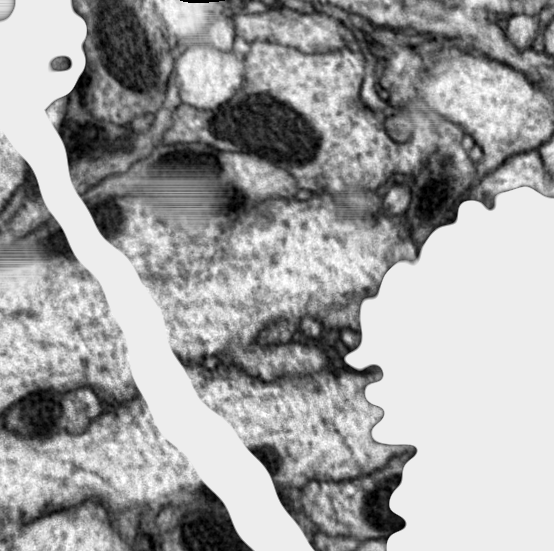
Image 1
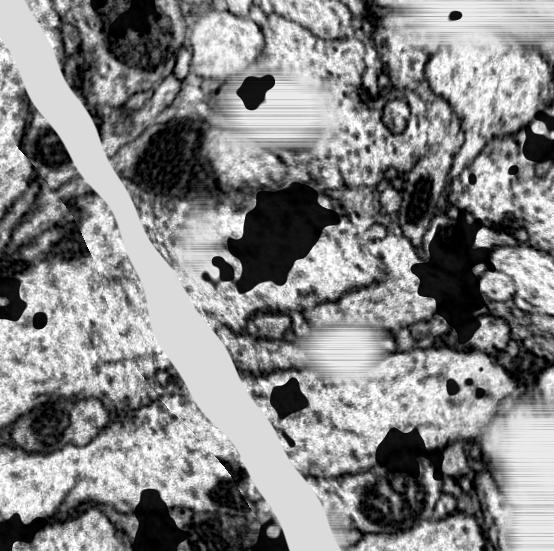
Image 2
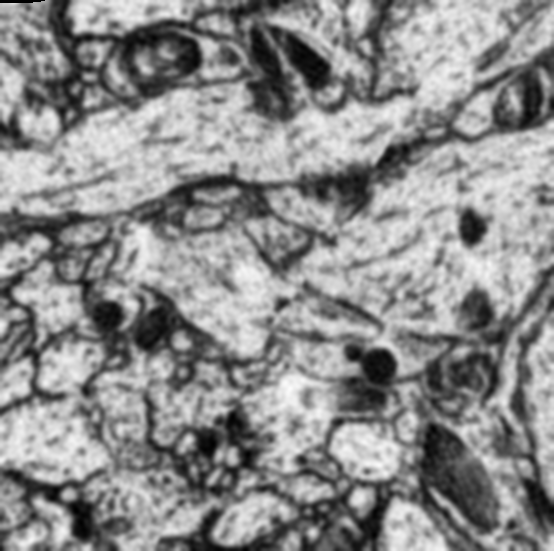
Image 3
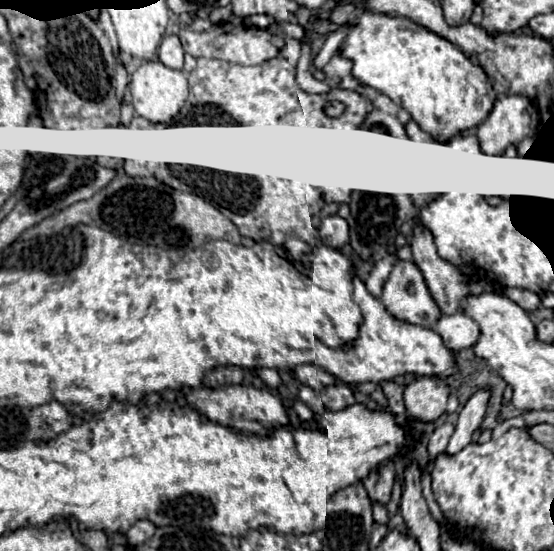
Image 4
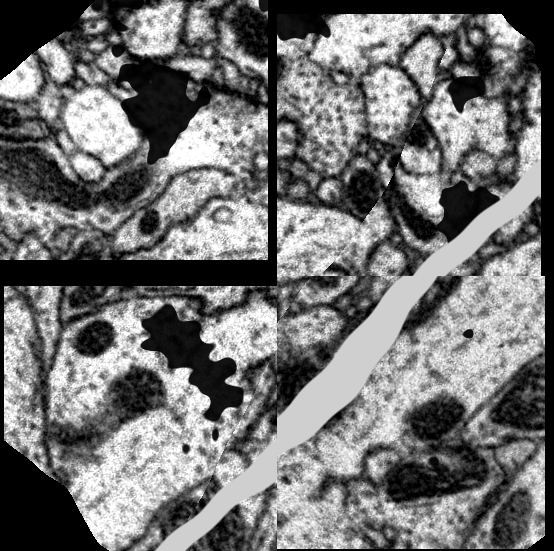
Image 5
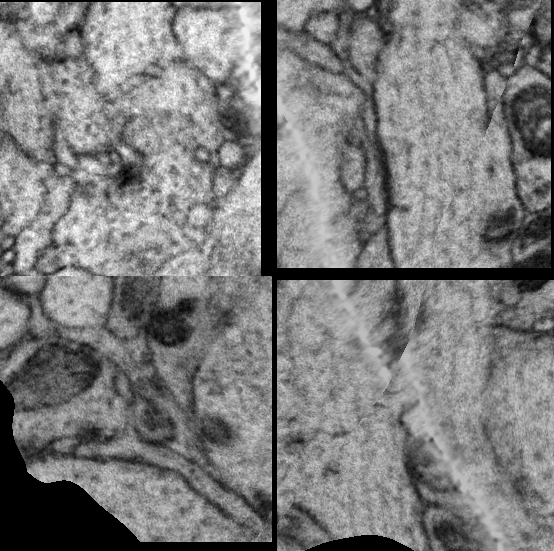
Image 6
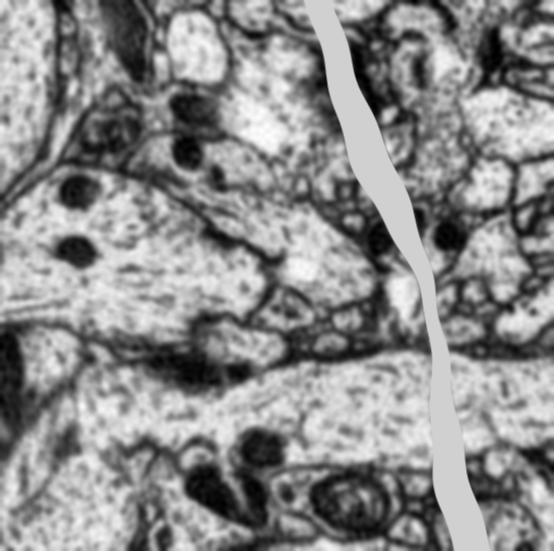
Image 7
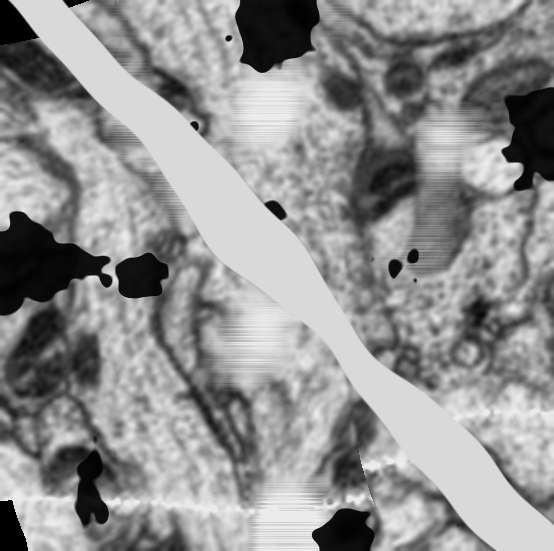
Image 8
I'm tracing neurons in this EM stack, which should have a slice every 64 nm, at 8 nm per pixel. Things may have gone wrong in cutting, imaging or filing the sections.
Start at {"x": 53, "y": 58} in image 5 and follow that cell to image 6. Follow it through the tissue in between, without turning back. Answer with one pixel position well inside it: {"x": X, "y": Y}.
{"x": 24, "y": 276}

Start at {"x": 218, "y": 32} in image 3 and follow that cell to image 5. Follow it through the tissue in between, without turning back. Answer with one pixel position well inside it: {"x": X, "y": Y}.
{"x": 511, "y": 455}

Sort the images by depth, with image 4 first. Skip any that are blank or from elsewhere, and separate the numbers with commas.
4, 1, 2, 8, 6, 3, 7, 5

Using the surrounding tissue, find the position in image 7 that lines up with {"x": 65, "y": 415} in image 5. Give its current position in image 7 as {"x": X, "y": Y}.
{"x": 0, "y": 230}

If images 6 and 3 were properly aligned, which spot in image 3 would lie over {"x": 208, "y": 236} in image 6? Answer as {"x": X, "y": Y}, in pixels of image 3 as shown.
{"x": 275, "y": 337}

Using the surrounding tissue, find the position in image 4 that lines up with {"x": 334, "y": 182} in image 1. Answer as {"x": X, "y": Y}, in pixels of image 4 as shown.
{"x": 275, "y": 234}

